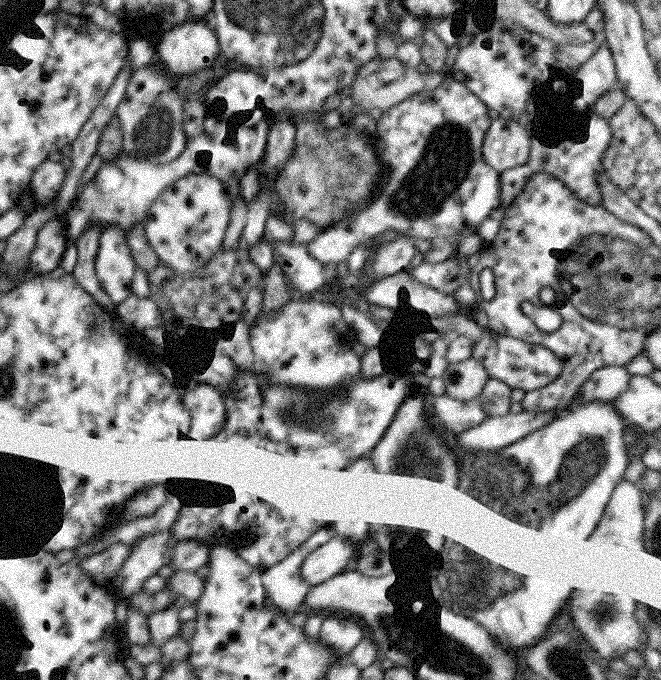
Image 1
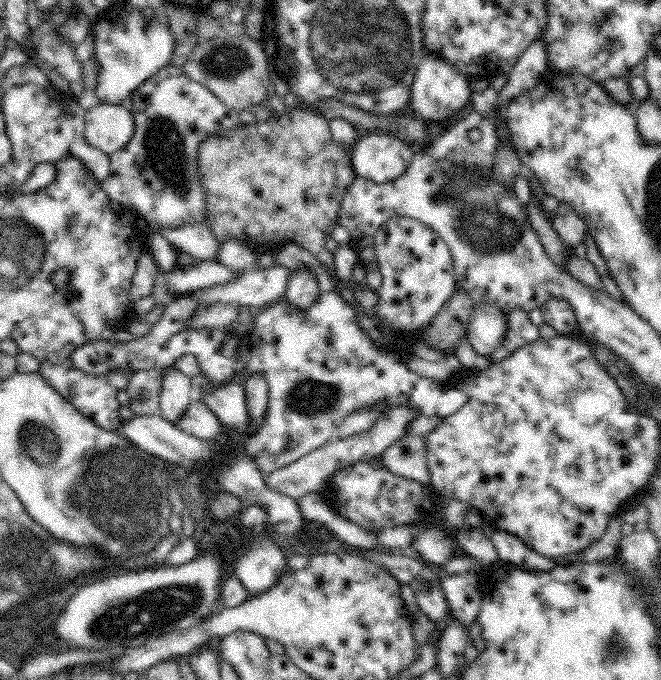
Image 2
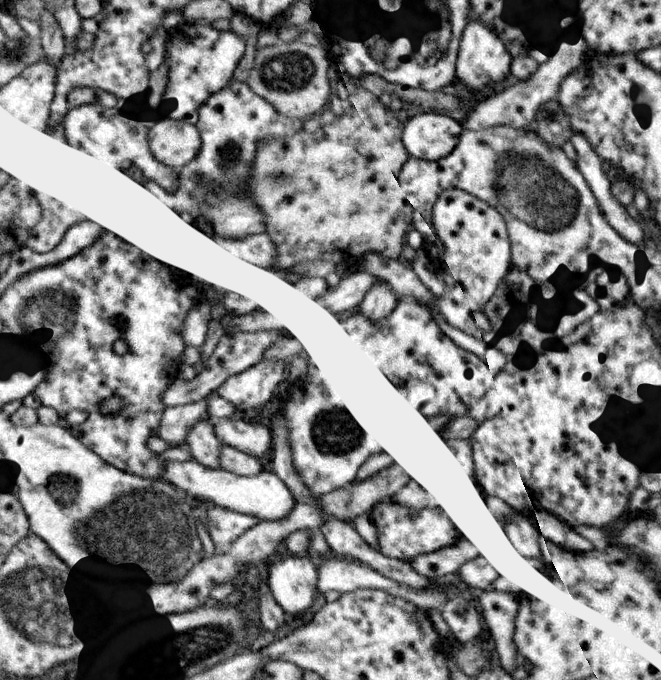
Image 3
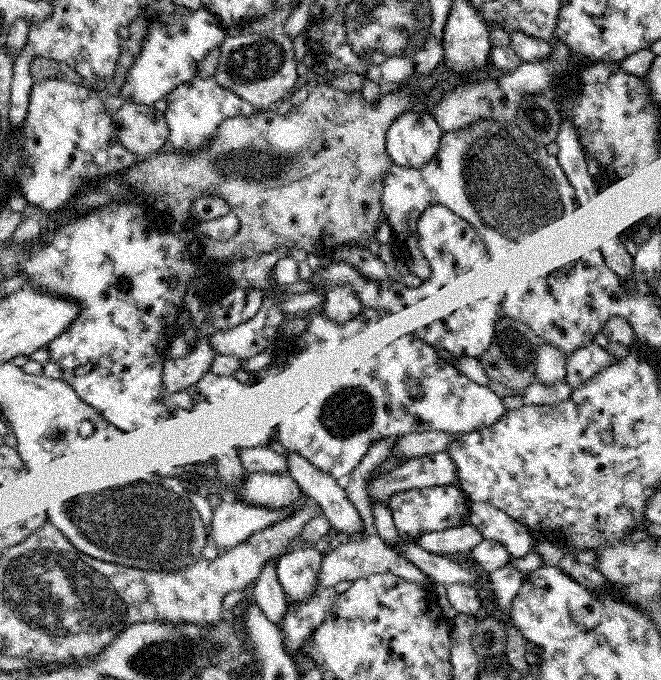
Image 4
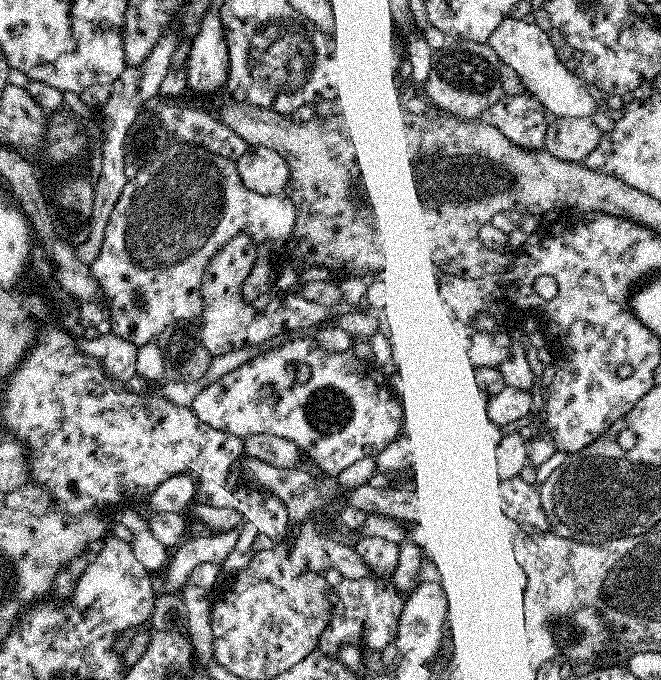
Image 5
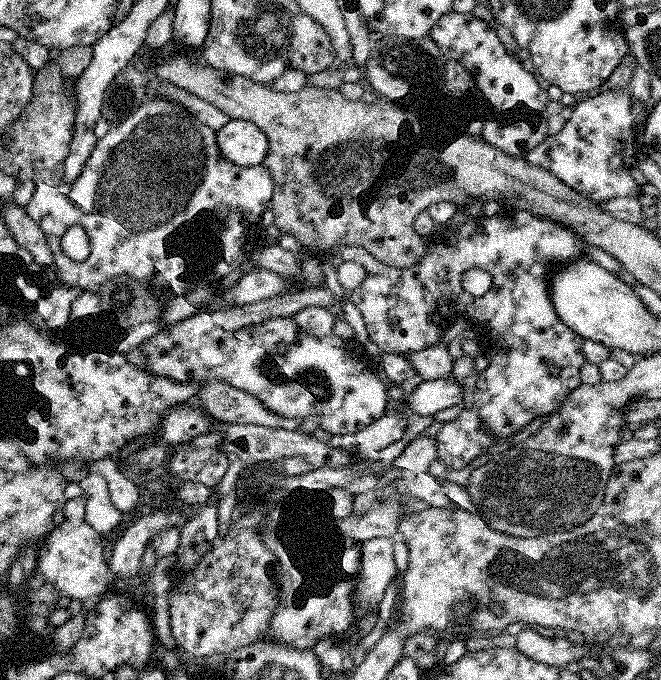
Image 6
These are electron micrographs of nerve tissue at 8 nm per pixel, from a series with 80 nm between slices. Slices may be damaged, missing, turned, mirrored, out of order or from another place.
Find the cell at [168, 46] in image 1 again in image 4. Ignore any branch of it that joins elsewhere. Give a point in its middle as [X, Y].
[467, 43]

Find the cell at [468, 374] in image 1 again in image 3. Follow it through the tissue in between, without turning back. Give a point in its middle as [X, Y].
[205, 448]

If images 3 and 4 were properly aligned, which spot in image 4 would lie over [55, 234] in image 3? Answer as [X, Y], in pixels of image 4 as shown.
[63, 188]

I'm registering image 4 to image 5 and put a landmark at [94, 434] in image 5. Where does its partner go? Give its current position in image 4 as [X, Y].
[573, 468]

